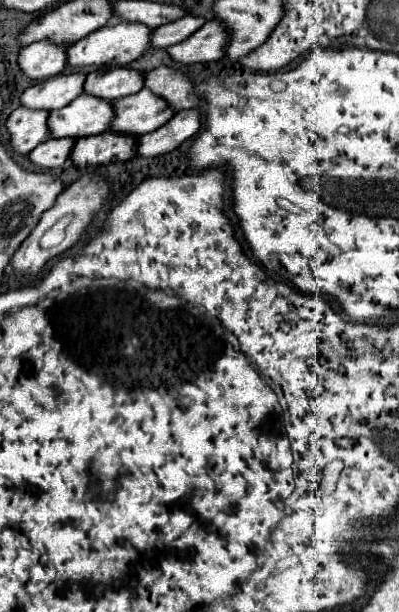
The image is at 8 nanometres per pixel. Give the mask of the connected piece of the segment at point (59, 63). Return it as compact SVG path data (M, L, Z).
M49 40L35 42L19 52L19 68L31 80L47 80L63 72L67 60L65 52L67 46L55 46Z

